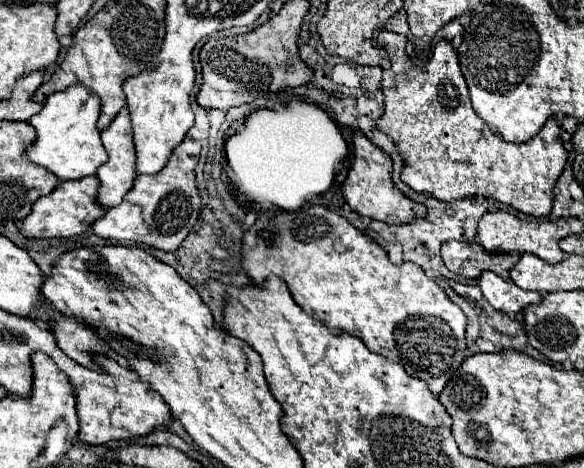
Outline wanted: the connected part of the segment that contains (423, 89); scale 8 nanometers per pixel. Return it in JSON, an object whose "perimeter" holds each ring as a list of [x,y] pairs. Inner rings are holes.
{"perimeter":[[[380,31],[380,43],[388,51],[392,67],[382,77],[384,115],[378,129],[394,139],[406,163],[402,181],[414,191],[442,201],[482,195],[512,205],[526,215],[546,217],[552,211],[552,187],[568,159],[558,121],[548,119],[528,143],[508,143],[496,137],[476,115],[450,41],[440,41],[424,65],[416,65],[408,57],[404,35]]]}

